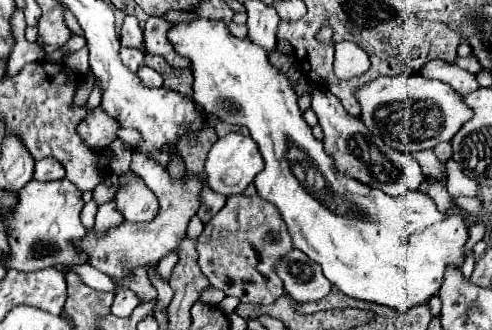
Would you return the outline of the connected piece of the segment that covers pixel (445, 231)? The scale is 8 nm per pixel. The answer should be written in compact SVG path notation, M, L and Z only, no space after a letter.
M206 17L174 23L168 31L168 41L176 53L180 53L180 57L190 61L190 69L194 73L194 103L198 103L204 113L216 121L248 128L264 157L264 169L254 181L258 193L280 211L288 231L292 233L294 247L316 261L322 267L324 277L342 293L352 299L386 305L398 313L404 313L416 305L428 303L430 297L440 291L448 265L460 267L464 263L468 227L462 215L456 211L450 211L450 215L438 211L436 203L420 191L408 191L402 197L390 197L380 189L360 185L360 181L352 181L336 173L332 157L324 153L322 141L314 139L298 109L298 95L294 93L290 79L270 63L270 53L264 47L256 45L250 37L234 37L224 21Z

